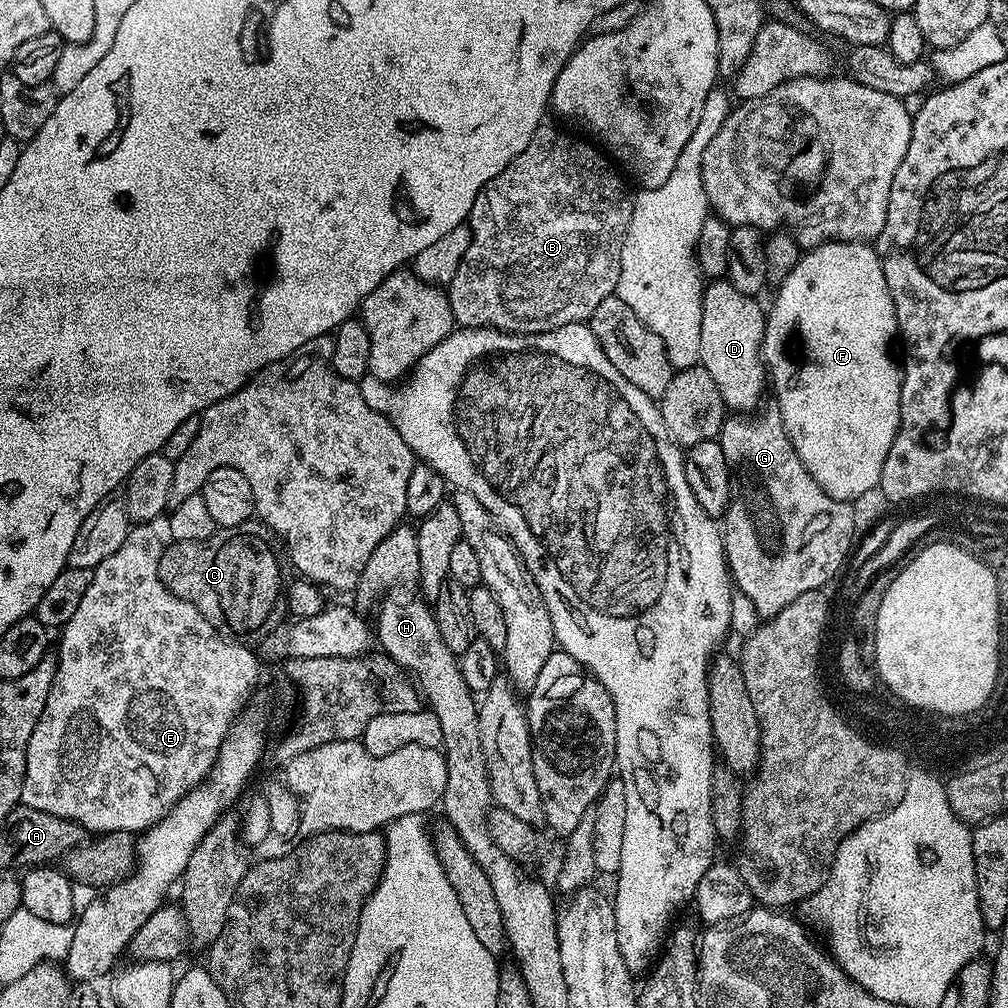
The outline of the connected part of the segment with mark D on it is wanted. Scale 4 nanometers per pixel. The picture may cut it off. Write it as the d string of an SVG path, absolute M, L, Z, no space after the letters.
M727 278L713 279L705 287L702 298L702 346L699 367L706 369L710 378L714 378L714 386L718 386L718 394L722 394L725 409L736 414L755 413L761 407L760 399L764 396L766 357L763 350L766 312L763 307L760 309L760 302L755 296L742 294L742 290L738 290Z

